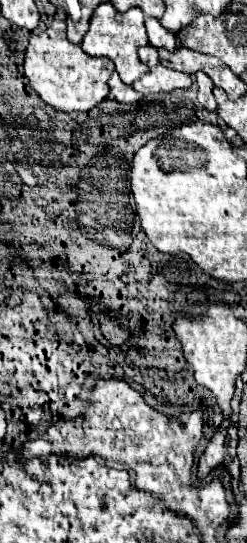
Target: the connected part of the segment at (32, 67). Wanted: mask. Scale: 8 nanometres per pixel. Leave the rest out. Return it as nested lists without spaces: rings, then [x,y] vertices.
[[[48,28],[38,36],[30,36],[24,70],[32,88],[46,104],[62,112],[82,112],[98,106],[106,98],[106,82],[114,72],[114,64],[106,58],[90,58],[78,44],[68,42],[64,30]]]

